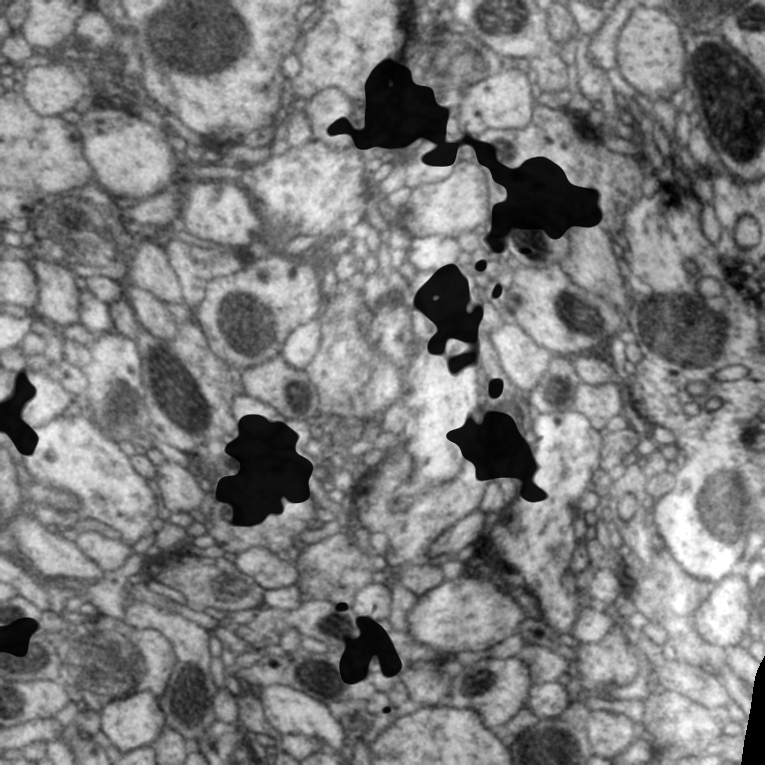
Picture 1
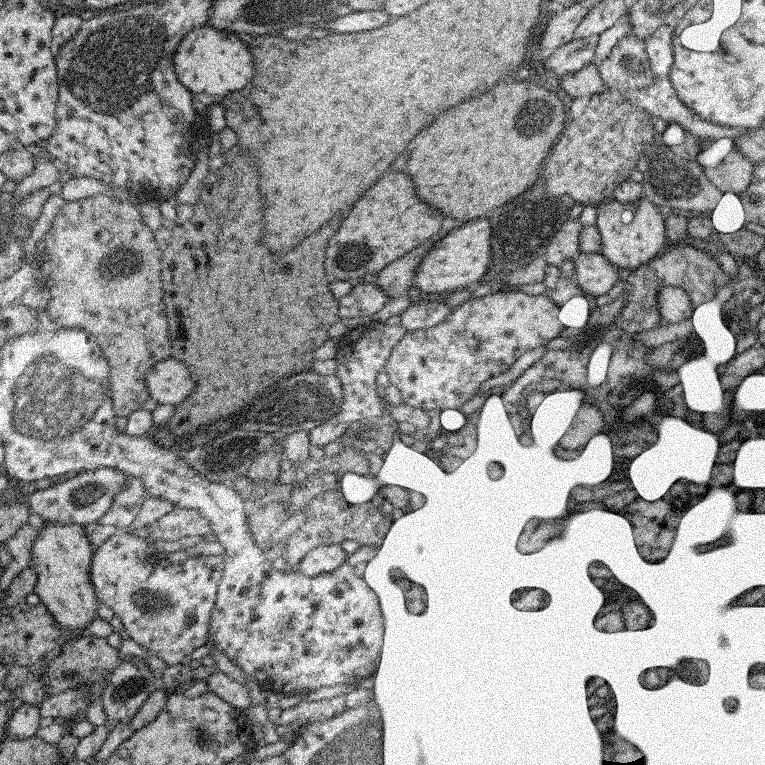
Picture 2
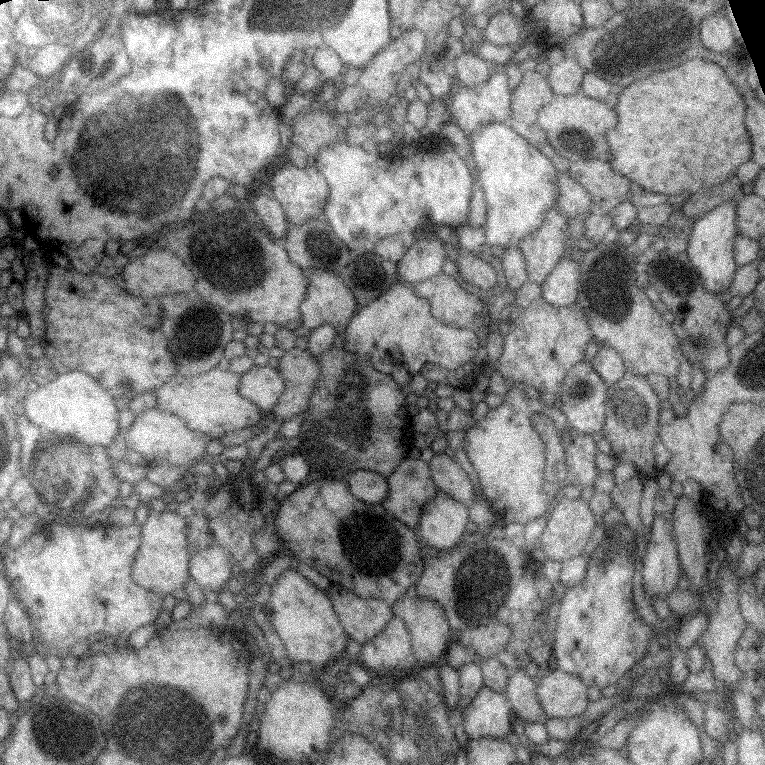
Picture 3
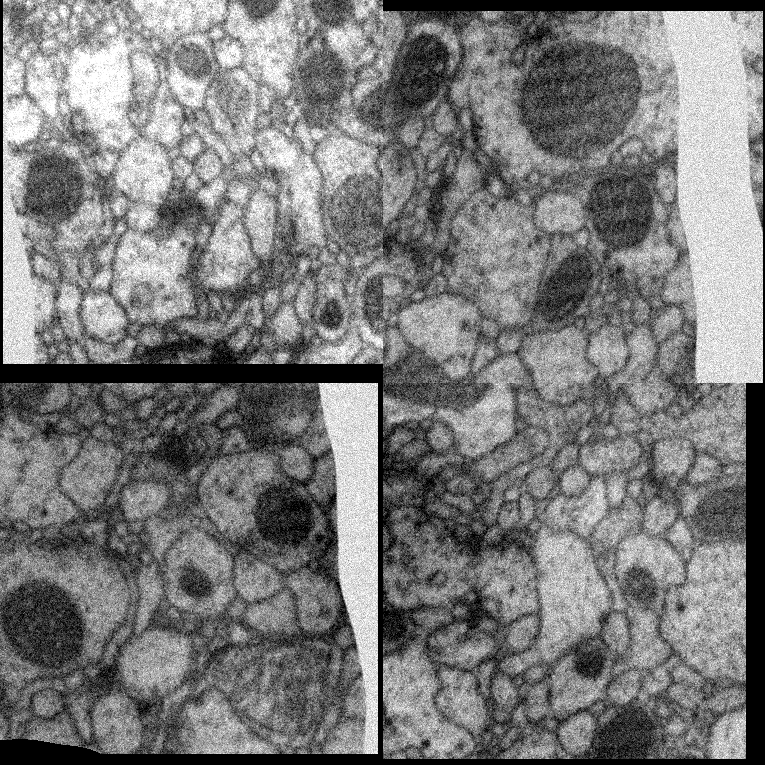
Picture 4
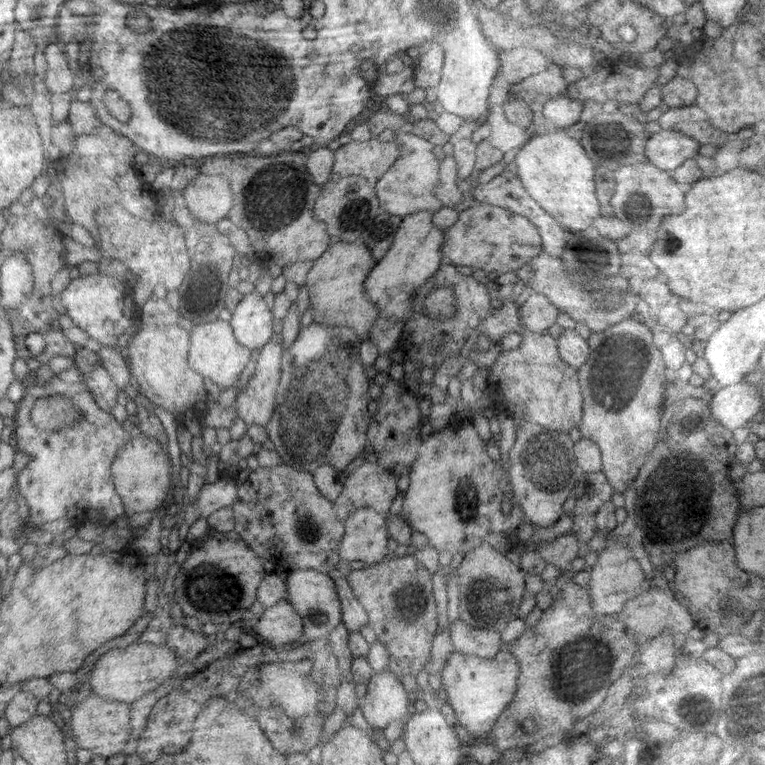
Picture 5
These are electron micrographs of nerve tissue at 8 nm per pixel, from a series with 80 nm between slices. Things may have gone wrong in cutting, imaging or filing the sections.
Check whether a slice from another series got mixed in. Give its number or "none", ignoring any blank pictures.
2

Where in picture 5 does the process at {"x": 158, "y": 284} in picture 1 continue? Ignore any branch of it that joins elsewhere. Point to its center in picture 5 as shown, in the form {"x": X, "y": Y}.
{"x": 281, "y": 625}

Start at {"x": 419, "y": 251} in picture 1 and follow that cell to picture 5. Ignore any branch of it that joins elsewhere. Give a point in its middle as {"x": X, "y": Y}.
{"x": 251, "y": 323}

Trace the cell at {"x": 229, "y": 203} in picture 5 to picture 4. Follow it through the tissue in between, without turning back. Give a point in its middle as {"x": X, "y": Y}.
{"x": 560, "y": 214}

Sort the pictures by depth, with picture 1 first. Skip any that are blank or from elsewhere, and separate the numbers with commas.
1, 3, 4, 5

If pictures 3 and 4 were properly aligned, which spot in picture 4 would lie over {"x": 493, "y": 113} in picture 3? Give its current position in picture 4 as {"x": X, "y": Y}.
{"x": 581, "y": 534}

